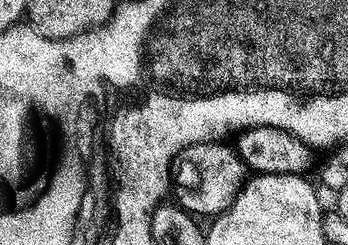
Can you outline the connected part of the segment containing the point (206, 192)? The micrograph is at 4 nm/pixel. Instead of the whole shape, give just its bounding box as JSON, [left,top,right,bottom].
[170,142,246,218]

